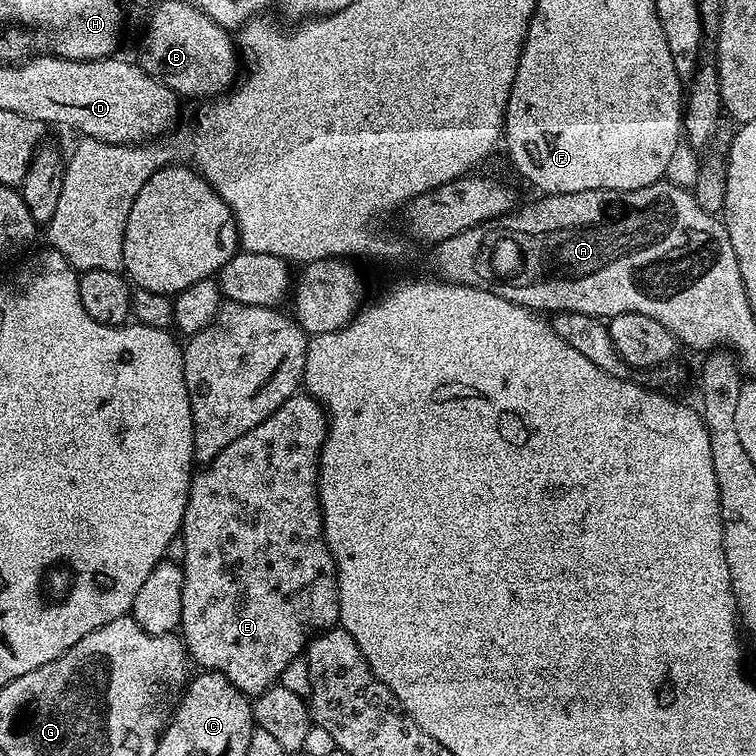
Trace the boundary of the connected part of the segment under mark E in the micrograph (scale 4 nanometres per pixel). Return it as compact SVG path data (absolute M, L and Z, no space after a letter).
M297 394L282 402L274 414L260 420L258 426L246 430L242 438L234 438L230 446L222 449L209 464L203 465L193 475L190 494L186 502L182 541L184 540L184 585L182 586L182 618L179 635L182 637L187 655L200 663L204 670L221 672L238 690L249 698L262 695L273 687L276 680L296 659L301 659L313 634L323 633L333 627L340 618L340 595L336 581L336 563L324 540L324 515L320 512L320 447L328 433L328 418L323 404L307 394Z

